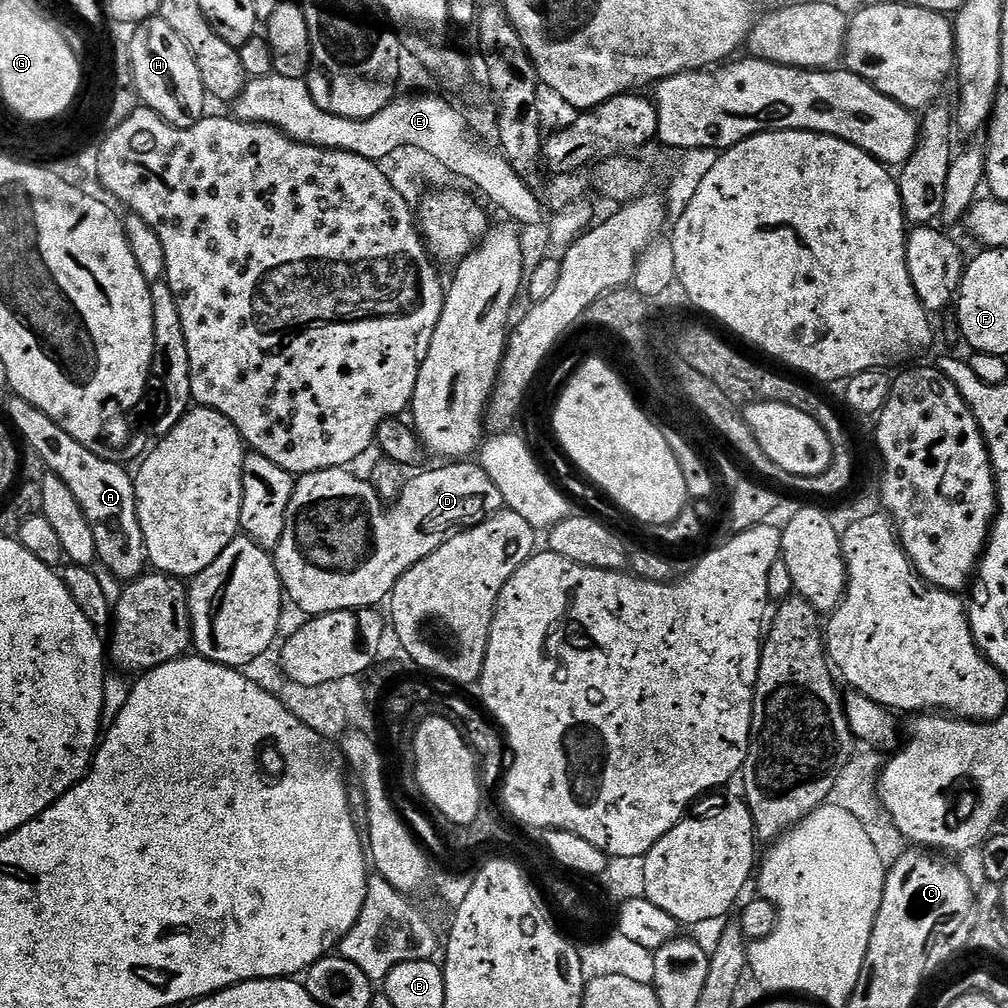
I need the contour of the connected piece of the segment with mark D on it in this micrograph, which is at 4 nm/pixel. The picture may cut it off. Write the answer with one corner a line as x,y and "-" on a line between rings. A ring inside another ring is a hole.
444,462
441,468
420,472
405,483
400,497
386,507
367,479
359,480
348,468
311,472
296,480
296,489
286,510
282,542
274,550
276,569
287,599
311,618
331,612
354,612
357,608
376,608
391,597
394,586
422,558
434,554
451,536
478,526
504,508
498,486
476,462

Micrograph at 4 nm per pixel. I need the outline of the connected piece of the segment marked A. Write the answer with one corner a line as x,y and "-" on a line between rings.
13,395
11,399
8,404
9,418
7,417
11,427
23,443
25,440
40,455
41,462
48,467
47,471
62,478
62,482
70,486
74,498
78,498
78,506
82,506
82,514
86,514
86,522
90,522
90,530
94,530
94,542
98,546
97,561
101,565
104,563
112,571
109,573
121,582
131,582
144,575
148,551
142,538
142,526
138,522
133,473
127,472
123,463
115,464
114,461
99,456
99,451
70,438
70,434
66,434
66,430
62,430
58,422
42,414
42,410
38,410
30,402
17,395

